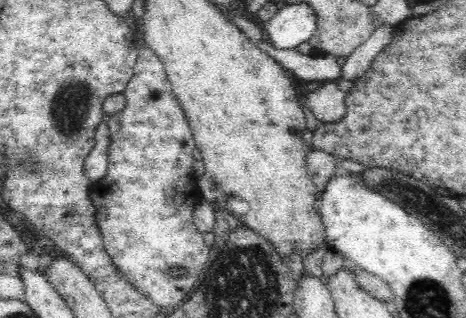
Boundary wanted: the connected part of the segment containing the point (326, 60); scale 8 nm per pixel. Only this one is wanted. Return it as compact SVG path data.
M256 41L256 46L266 52L284 69L292 71L294 75L304 81L334 82L342 77L342 67L330 53L302 54L296 48L278 49L265 41Z

